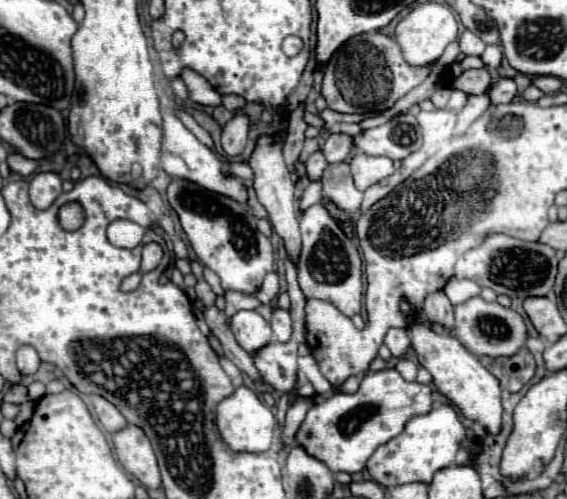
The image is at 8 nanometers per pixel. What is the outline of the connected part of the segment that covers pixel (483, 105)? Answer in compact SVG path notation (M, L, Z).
M487 94L473 96L473 98L469 100L469 104L467 104L467 106L459 112L459 116L457 116L459 128L467 128L475 118L479 118L479 116L489 108L489 104L491 104L491 100L489 100Z

